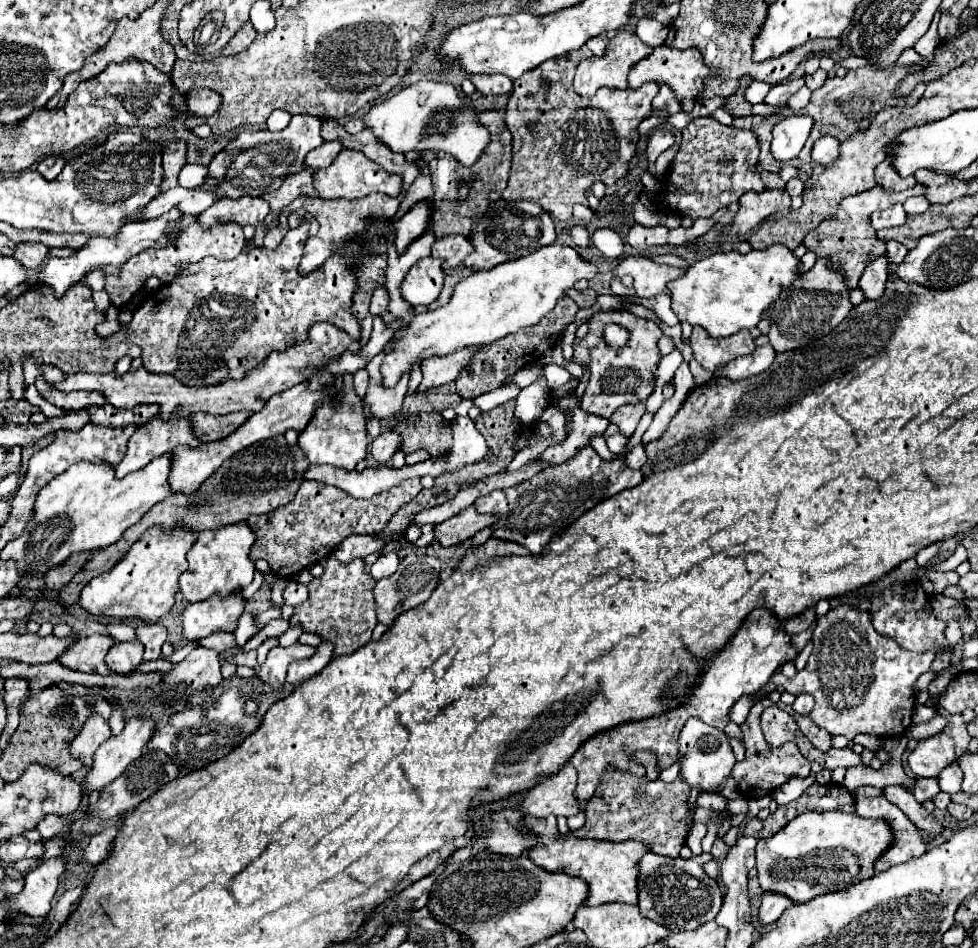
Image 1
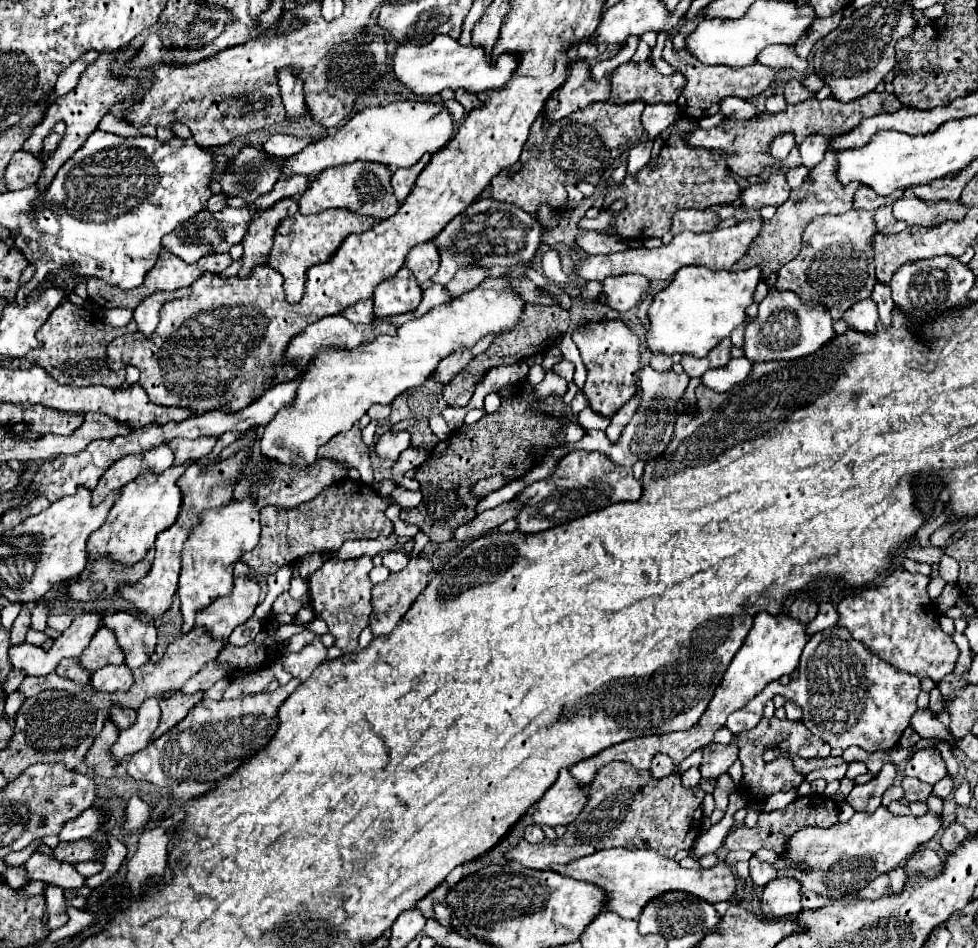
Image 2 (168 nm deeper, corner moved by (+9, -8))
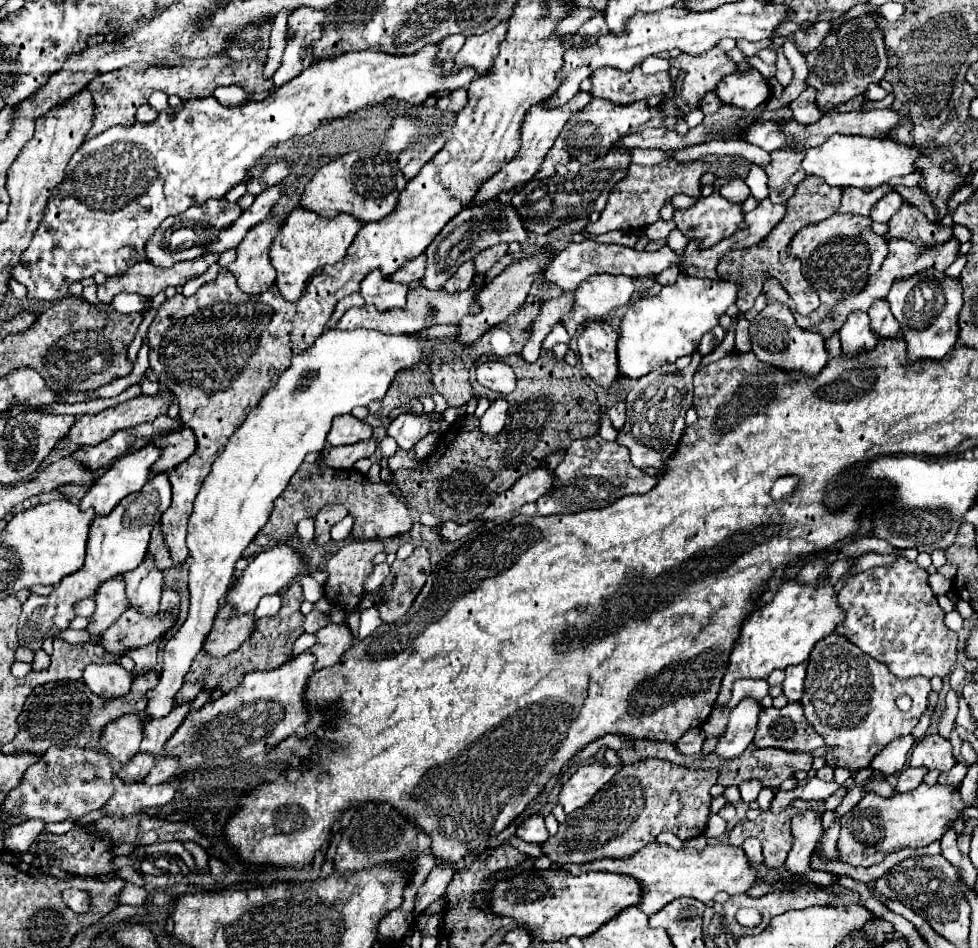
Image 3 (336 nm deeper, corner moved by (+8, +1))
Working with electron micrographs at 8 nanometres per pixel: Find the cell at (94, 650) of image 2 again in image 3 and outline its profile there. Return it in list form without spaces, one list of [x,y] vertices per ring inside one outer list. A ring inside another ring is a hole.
[[[129,608],[115,624],[111,624],[111,628],[107,628],[107,632],[101,634],[101,646],[119,658],[129,648],[147,646],[165,636],[175,620],[177,618],[171,612],[145,616],[139,608]]]

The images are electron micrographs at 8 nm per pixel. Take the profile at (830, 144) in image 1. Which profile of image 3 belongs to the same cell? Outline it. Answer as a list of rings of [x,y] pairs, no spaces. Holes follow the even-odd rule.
[[[807,88],[801,92],[798,98],[791,102],[790,107],[793,110],[793,118],[801,124],[813,124],[823,116],[815,104],[815,90],[813,88]]]

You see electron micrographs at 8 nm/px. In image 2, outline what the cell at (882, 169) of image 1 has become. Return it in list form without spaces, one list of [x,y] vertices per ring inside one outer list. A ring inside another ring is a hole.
[[[860,185],[858,191],[856,191],[856,197],[854,197],[854,207],[856,207],[856,209],[866,209],[866,211],[878,209],[878,207],[882,207],[882,205],[892,205],[900,195],[902,195],[902,191],[894,191],[894,193],[888,195],[888,197],[880,197],[880,195],[876,195],[870,187]]]

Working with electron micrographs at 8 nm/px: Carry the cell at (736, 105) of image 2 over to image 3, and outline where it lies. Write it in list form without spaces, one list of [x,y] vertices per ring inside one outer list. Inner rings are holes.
[[[709,92],[709,94],[705,94],[705,96],[699,100],[699,108],[701,108],[705,114],[713,114],[713,112],[717,112],[717,108],[721,108],[721,104],[719,104],[719,98],[717,98],[713,92]]]

